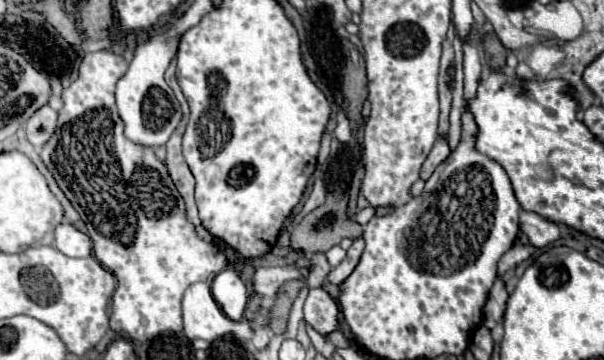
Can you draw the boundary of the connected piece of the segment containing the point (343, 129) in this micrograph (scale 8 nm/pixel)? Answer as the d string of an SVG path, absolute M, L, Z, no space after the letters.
M346 116L340 118L336 130L334 130L334 136L340 140L340 142L348 142L350 140L350 120Z

